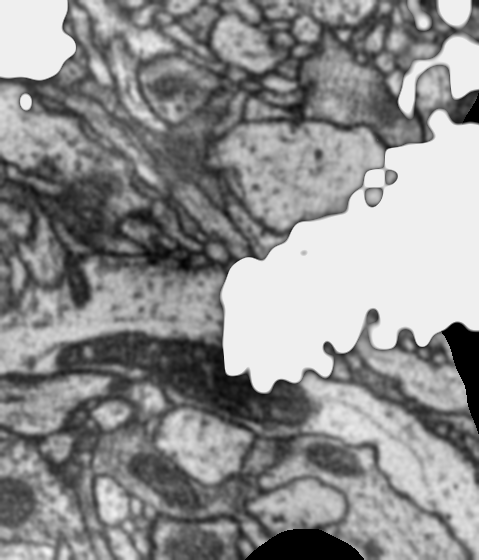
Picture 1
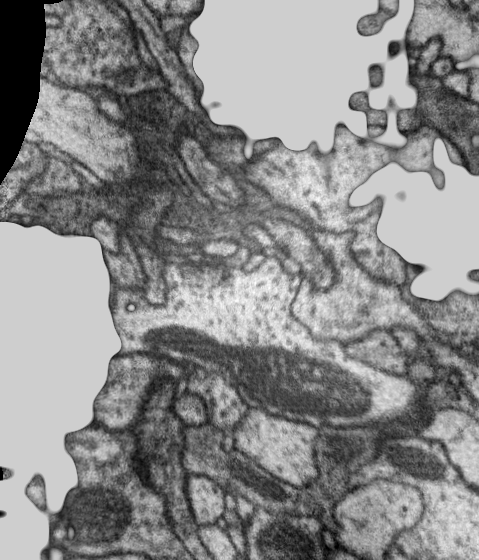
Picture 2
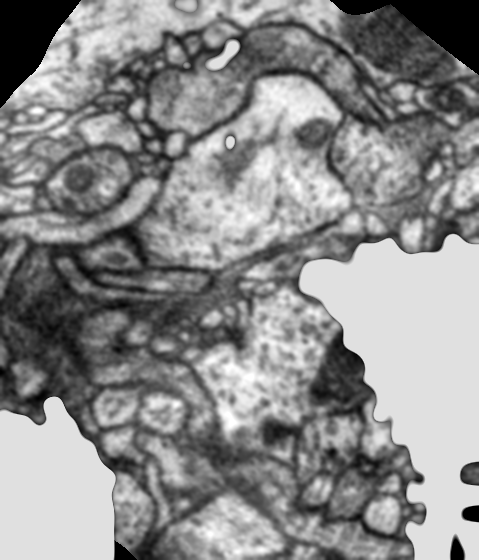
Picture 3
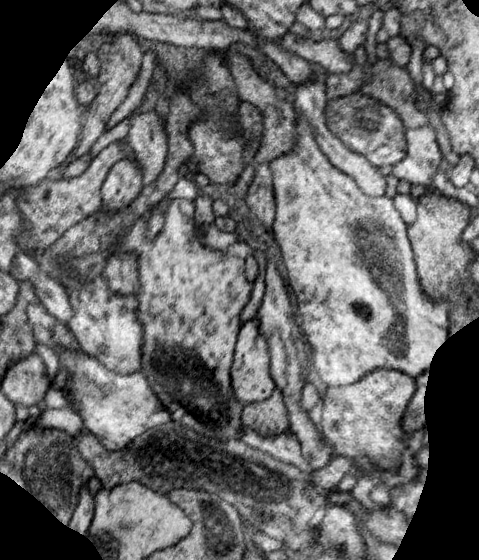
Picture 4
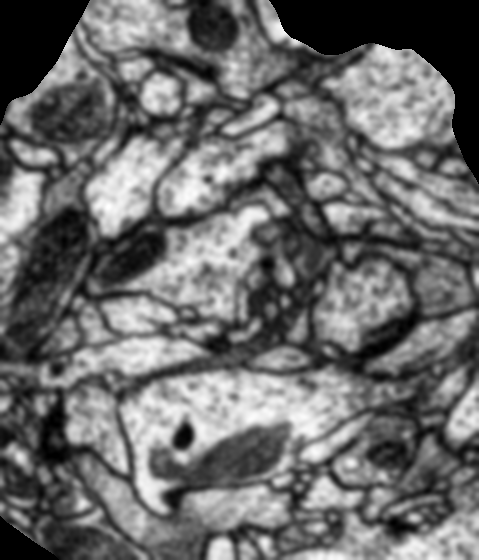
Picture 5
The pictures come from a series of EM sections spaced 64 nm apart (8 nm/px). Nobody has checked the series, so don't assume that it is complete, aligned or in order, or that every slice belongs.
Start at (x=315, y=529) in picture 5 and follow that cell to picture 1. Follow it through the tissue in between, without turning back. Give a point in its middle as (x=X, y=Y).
(x=308, y=31)

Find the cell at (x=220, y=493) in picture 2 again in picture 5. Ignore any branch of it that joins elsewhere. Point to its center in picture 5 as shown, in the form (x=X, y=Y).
(x=159, y=97)

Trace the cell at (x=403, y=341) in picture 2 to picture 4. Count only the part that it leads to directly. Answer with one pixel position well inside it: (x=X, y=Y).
(x=310, y=397)

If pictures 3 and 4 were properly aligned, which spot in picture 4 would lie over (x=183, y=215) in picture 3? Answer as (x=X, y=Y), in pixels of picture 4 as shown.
(x=336, y=200)

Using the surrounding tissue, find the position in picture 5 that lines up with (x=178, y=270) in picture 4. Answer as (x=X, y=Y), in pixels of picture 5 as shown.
(x=241, y=245)

